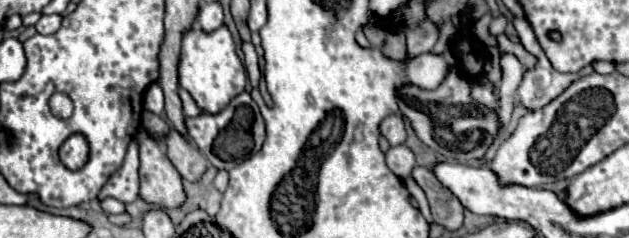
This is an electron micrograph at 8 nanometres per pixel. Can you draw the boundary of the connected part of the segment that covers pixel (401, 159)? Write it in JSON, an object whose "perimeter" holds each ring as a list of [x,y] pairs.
{"perimeter":[[[393,146],[387,150],[387,166],[399,176],[399,178],[407,178],[411,174],[411,170],[415,168],[415,154],[405,146]]]}

